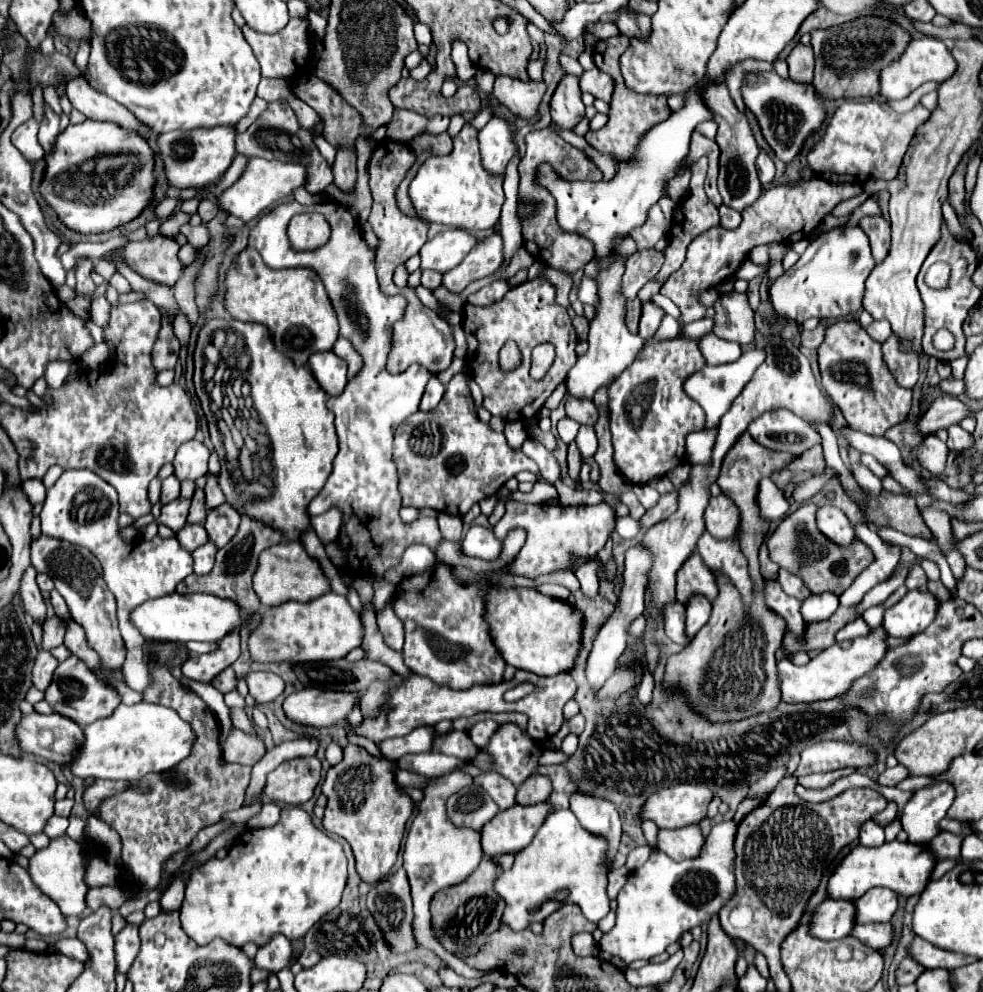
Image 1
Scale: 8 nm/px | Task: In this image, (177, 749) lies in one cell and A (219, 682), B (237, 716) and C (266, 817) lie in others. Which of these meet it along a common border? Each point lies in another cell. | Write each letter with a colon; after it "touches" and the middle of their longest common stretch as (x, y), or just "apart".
A: apart
B: apart
C: apart

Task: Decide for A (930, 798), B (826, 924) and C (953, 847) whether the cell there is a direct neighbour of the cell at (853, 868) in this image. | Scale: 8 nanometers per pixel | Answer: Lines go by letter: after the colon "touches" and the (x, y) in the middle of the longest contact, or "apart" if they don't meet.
A: touches (916, 846)
B: touches (840, 899)
C: touches (931, 853)

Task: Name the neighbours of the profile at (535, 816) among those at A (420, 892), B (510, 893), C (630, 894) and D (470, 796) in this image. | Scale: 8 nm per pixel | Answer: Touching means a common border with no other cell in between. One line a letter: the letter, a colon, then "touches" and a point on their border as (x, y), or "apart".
A: touches (480, 844)
B: touches (535, 833)
C: apart
D: touches (489, 821)

